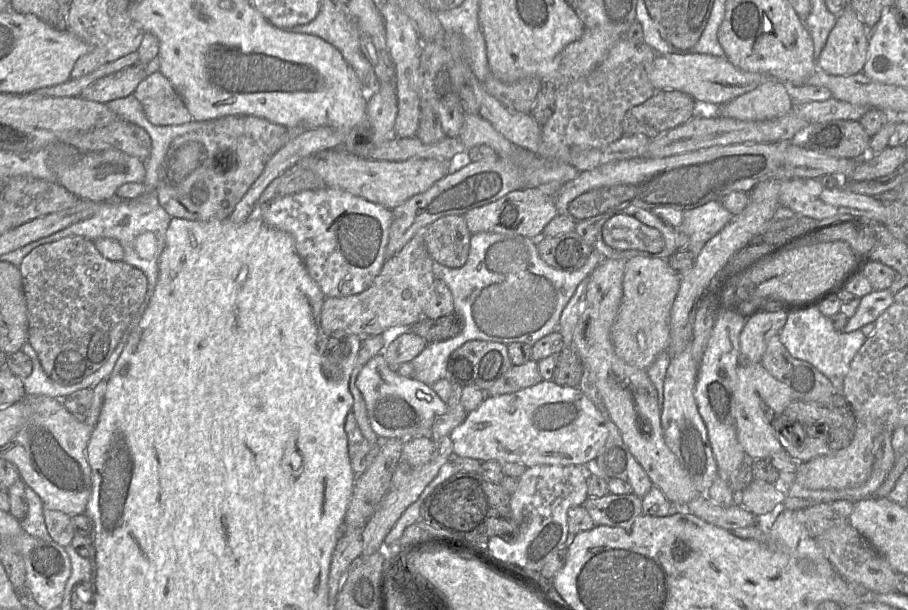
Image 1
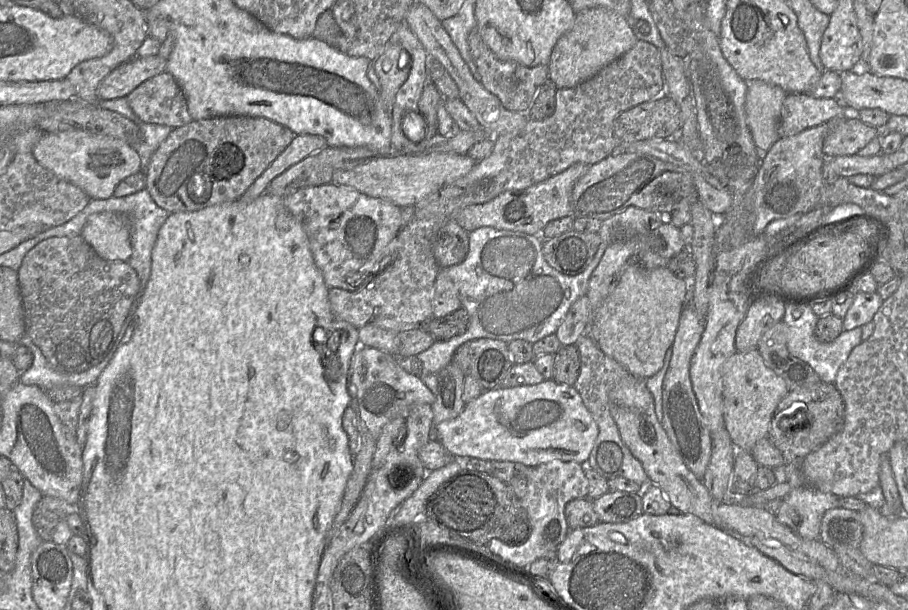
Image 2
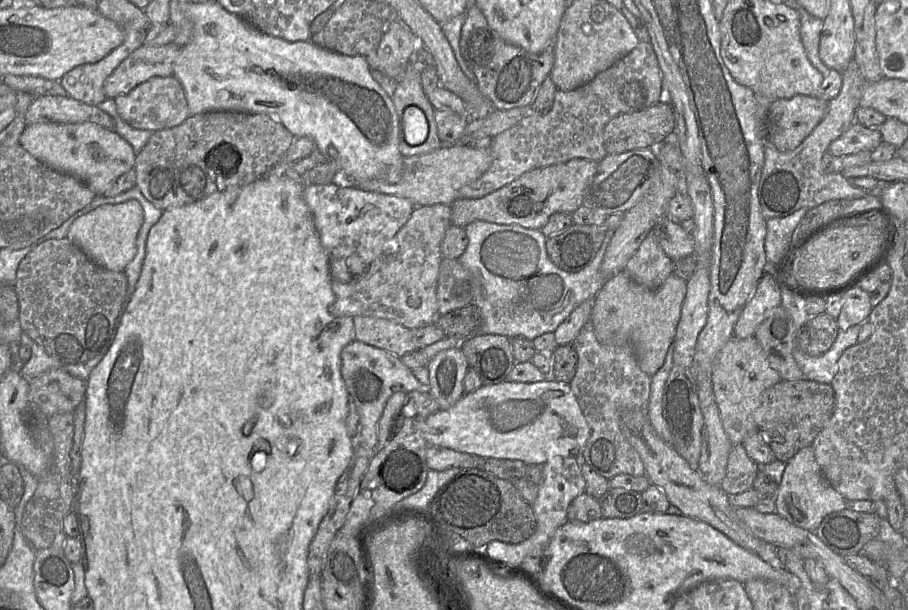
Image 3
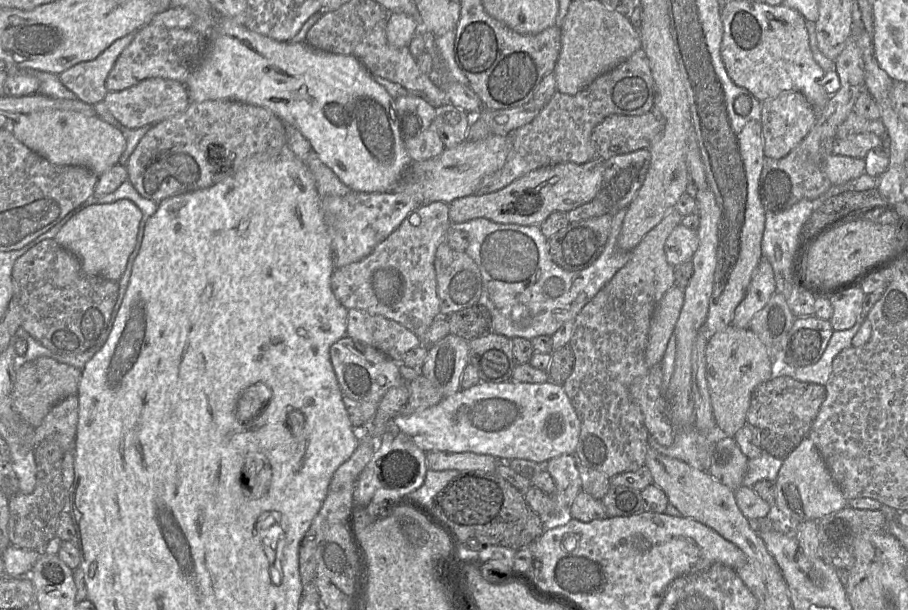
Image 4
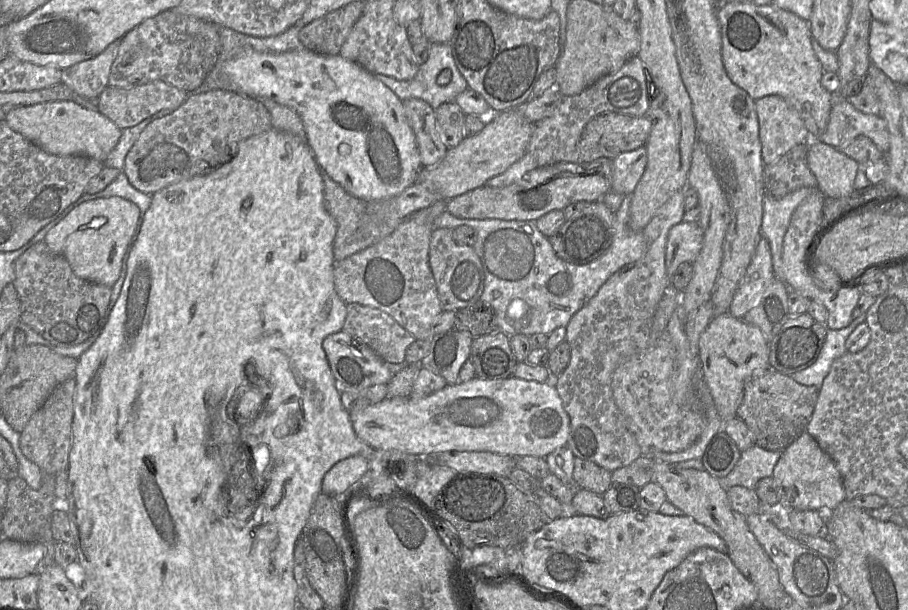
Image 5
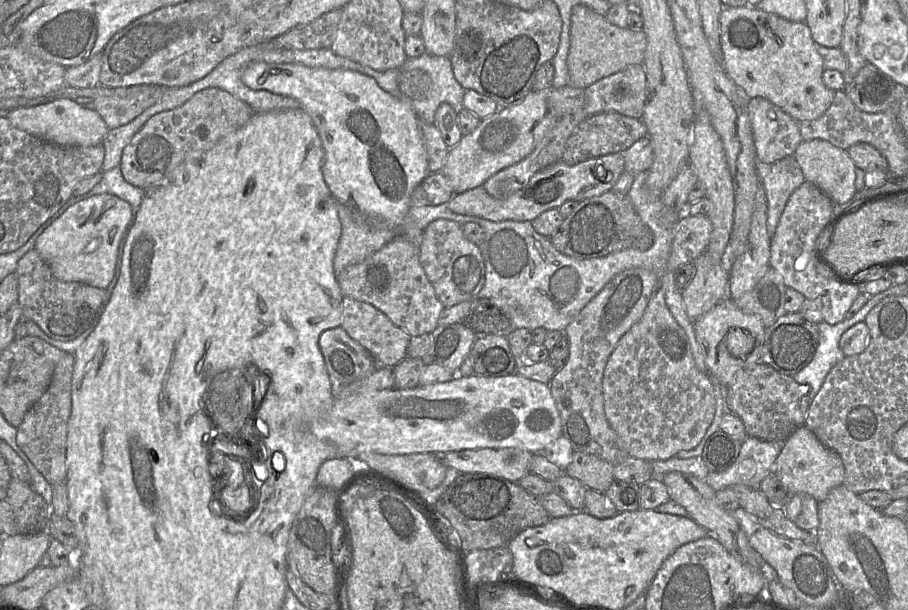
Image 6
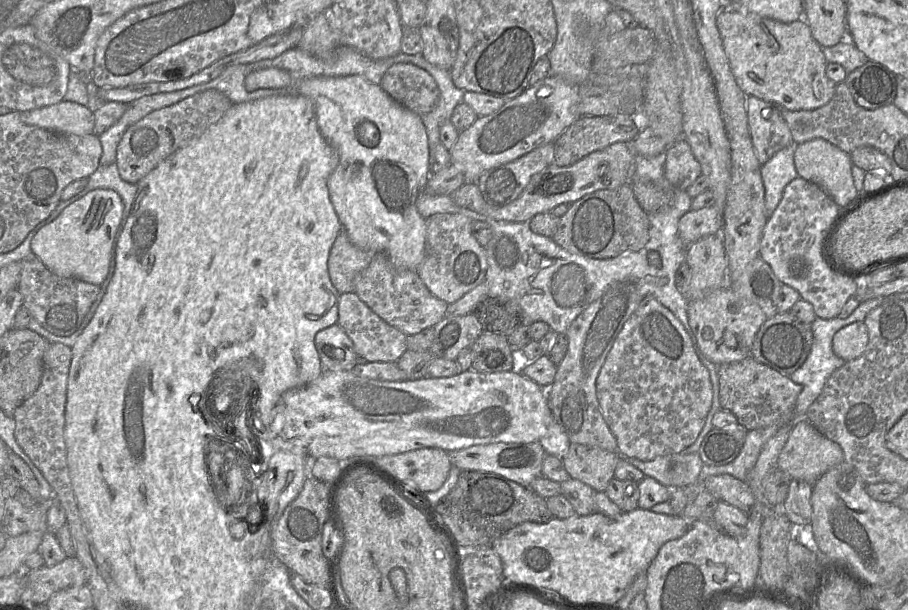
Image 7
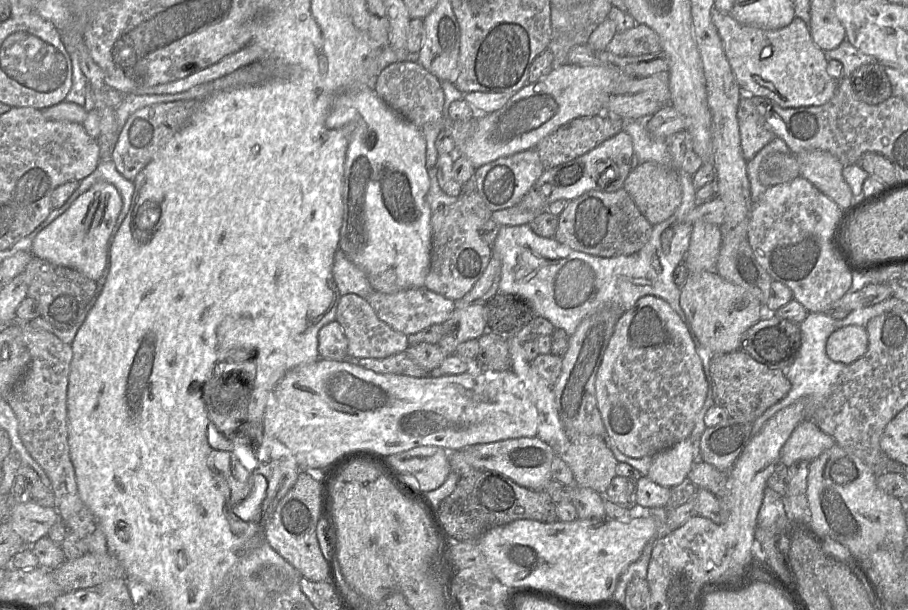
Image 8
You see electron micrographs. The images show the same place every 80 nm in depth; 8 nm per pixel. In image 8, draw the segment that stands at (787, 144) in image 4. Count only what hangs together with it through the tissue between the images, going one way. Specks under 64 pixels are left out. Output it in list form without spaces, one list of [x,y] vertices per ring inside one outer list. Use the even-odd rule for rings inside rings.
[[[753,95],[742,96],[737,108],[741,152],[746,161],[751,160],[759,150],[776,138],[751,96]]]

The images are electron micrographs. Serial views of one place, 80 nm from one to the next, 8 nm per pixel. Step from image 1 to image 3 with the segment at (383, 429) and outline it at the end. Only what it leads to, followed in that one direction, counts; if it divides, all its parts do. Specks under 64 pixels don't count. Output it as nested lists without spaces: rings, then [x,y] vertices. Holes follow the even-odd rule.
[[[354,340],[346,345],[341,352],[341,375],[347,391],[357,407],[359,414],[359,433],[356,444],[366,451],[376,452],[378,435],[377,425],[387,400],[398,391],[408,394],[411,391],[429,391],[413,375],[410,368],[391,352]]]

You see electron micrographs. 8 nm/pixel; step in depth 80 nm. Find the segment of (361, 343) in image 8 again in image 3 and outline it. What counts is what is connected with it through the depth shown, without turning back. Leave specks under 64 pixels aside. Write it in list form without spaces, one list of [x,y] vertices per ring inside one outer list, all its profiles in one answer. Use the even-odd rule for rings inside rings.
[[[353,317],[355,339],[391,352],[399,358],[416,350],[412,330],[383,318]]]

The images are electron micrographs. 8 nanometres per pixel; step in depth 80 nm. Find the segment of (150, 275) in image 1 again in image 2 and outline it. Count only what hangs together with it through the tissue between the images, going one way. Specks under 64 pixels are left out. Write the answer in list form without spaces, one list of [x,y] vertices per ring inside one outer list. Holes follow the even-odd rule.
[[[146,189],[123,197],[112,196],[107,199],[91,199],[87,206],[68,222],[40,233],[39,243],[52,237],[80,237],[88,217],[91,214],[101,212],[120,213],[125,218],[130,229],[130,243],[132,248],[132,254],[127,262],[138,274],[143,291],[151,274],[151,253],[155,245],[157,234],[170,214],[169,211],[160,208],[154,202]]]

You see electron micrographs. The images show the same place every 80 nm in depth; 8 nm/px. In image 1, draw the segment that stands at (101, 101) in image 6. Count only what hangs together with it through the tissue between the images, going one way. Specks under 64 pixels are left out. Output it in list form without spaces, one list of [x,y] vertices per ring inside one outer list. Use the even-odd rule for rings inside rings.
[[[160,71],[144,79],[133,95],[154,125],[181,125],[193,120],[179,93]]]

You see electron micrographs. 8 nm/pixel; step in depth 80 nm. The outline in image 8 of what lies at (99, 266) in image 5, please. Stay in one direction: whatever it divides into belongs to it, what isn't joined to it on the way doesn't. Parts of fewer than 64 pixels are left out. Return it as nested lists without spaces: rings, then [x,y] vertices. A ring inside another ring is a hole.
[[[104,181],[92,185],[32,242],[32,255],[56,265],[73,268],[97,281],[107,263],[107,242],[121,211],[122,200],[117,188]]]

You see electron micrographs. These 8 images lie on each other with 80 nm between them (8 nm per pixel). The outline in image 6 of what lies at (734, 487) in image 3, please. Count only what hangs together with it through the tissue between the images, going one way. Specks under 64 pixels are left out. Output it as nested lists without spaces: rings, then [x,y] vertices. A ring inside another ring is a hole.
[[[721,429],[714,432],[706,441],[701,453],[709,472],[722,472],[737,459],[742,442]]]

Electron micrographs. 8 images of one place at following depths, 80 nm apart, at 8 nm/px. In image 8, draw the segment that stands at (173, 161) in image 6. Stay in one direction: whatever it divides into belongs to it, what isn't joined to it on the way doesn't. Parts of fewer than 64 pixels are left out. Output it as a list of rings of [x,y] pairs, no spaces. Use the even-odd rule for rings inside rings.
[[[182,100],[145,106],[132,113],[120,130],[111,160],[118,172],[130,181],[152,160],[155,154],[189,123],[194,104],[199,100]]]

